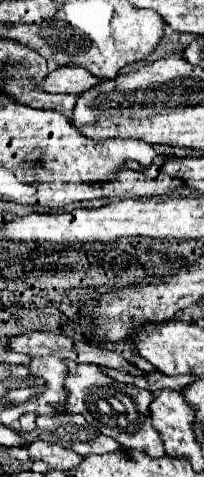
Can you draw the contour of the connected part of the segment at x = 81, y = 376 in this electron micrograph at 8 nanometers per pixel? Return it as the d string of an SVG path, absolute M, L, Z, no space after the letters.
M66 359L64 363L68 367L68 375L66 375L66 383L64 383L66 385L66 403L56 407L58 413L84 415L86 421L90 421L90 425L98 427L102 435L112 437L126 449L142 449L150 457L164 455L164 445L150 421L150 409L148 409L150 399L152 399L150 391L138 389L134 385L118 383L118 381L106 377L96 365L90 365L90 363L76 365L70 359Z

